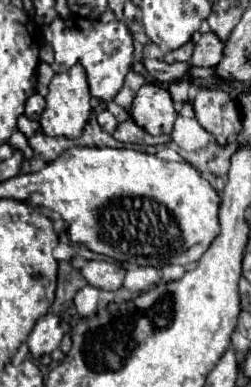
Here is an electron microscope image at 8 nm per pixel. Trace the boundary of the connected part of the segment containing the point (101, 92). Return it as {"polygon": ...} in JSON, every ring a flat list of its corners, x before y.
{"polygon":[[56,17,44,27,44,37,46,43,52,45,54,49,54,63,52,69,54,73,64,73,72,65,80,63,88,75,88,85,90,85,90,95,100,99,100,101,112,101,116,93,120,91,126,73,130,71,132,65,132,35,128,27,122,21,92,21,86,17,74,17,74,19,60,19]]}

